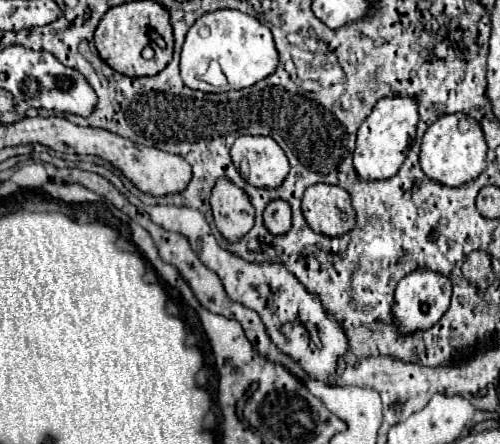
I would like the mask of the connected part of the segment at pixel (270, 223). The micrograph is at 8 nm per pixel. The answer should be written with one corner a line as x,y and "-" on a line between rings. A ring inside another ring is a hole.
271,200
263,212
265,226
271,234
283,234
291,228
291,206
285,200

